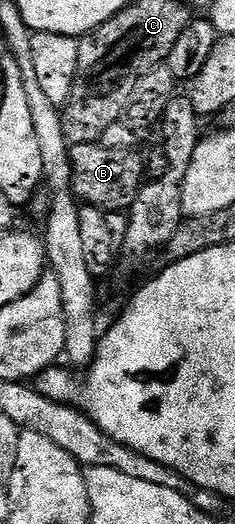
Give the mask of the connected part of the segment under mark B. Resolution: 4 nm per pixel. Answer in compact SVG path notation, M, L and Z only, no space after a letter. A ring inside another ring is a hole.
M84 143L71 145L70 166L72 167L72 183L79 202L95 205L111 211L126 211L134 204L136 195L142 189L146 177L146 162L137 148L124 151L112 151L101 143Z

